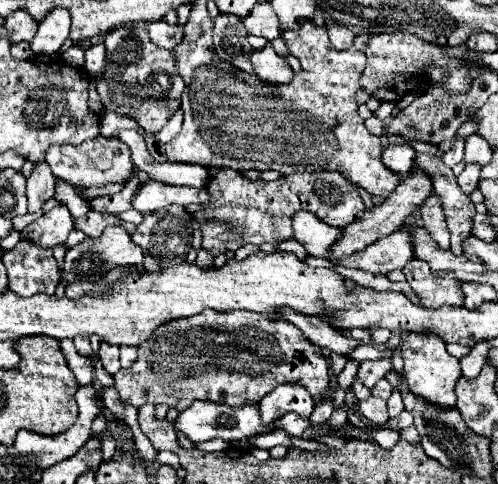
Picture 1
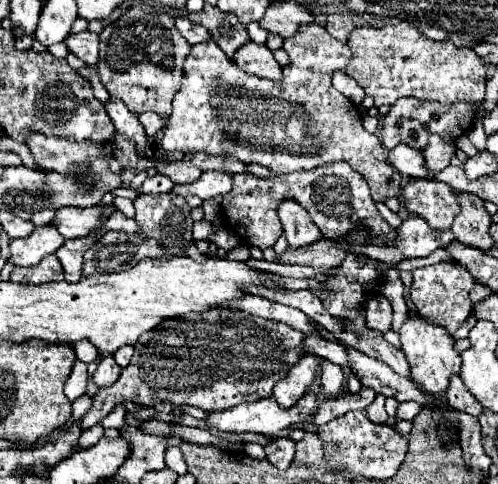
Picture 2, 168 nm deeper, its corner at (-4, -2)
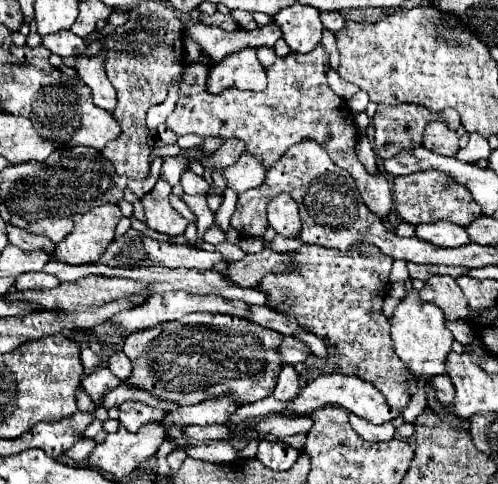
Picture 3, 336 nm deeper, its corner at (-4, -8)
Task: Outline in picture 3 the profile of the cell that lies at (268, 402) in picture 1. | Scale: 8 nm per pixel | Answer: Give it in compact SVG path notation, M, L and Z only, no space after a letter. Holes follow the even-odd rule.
M284 366L280 376L278 376L278 384L274 388L274 398L280 400L280 402L288 402L292 400L296 394L300 392L300 376L298 372L294 370L294 366Z

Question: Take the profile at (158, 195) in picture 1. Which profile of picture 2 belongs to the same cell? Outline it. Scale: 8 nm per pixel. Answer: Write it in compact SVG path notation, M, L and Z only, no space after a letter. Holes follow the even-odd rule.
M210 170L210 172L204 172L198 182L178 184L178 186L174 186L172 192L182 194L182 196L186 196L186 194L196 194L196 196L200 196L202 200L206 200L206 198L224 196L226 192L232 190L232 184L234 184L232 174Z

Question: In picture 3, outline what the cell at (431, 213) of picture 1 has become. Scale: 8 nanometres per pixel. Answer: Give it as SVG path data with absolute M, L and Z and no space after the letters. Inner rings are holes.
M430 170L430 172L416 172L416 174L408 174L408 176L396 176L394 178L394 186L392 186L394 194L396 194L396 210L402 216L404 222L410 224L434 224L438 220L446 220L458 226L468 226L470 220L482 216L482 208L474 202L472 194L462 186L456 184L452 178L444 176L442 172Z

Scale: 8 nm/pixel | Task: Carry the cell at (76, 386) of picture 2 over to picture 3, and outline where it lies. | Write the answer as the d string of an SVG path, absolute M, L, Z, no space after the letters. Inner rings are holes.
M82 386L76 392L76 404L78 404L78 410L82 410L82 412L96 410L96 404L90 400L90 396L86 396L86 390Z

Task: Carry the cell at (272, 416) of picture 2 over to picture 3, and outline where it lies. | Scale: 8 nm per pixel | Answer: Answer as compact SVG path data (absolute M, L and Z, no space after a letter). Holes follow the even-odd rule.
M322 374L322 376L316 376L314 380L310 380L294 400L286 402L284 414L286 416L312 414L314 410L328 406L328 402L334 406L342 406L342 408L346 408L346 410L350 410L350 412L354 412L374 424L384 424L384 422L398 416L398 410L390 408L384 394L378 388L374 388L370 382L366 382L358 376L338 376L338 374Z

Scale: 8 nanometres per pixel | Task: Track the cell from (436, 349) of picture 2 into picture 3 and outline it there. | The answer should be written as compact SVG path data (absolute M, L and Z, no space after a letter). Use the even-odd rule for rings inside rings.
M412 290L410 294L404 296L404 300L394 310L390 324L392 324L390 336L394 340L394 350L398 358L404 362L404 366L412 372L412 376L430 380L432 376L446 372L446 360L448 360L448 354L452 352L454 336L446 328L444 312L438 306L430 302L422 302L418 298L418 292Z

